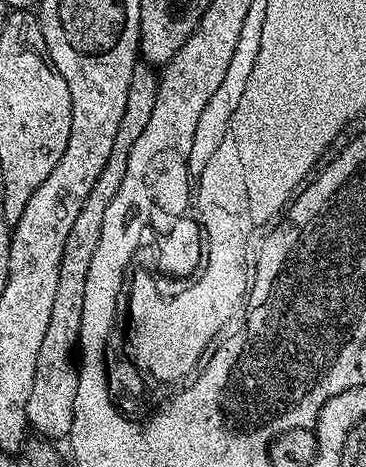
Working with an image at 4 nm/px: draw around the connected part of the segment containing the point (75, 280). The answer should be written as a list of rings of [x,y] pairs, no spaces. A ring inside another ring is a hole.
[[[147,62],[136,63],[130,90],[126,94],[126,114],[122,114],[122,122],[118,122],[118,134],[114,137],[114,150],[110,150],[110,158],[106,158],[106,166],[102,166],[98,182],[94,182],[90,194],[86,194],[86,202],[82,210],[78,210],[70,238],[66,238],[62,266],[58,270],[58,291],[54,293],[54,310],[50,310],[50,326],[46,326],[46,338],[42,338],[42,350],[38,350],[34,390],[30,390],[28,403],[28,423],[37,437],[59,441],[59,436],[60,439],[67,437],[74,422],[74,398],[78,394],[80,377],[78,345],[82,326],[82,298],[86,298],[86,274],[90,274],[90,258],[94,258],[94,246],[98,246],[98,238],[102,238],[102,218],[106,218],[106,206],[114,202],[122,186],[122,178],[126,178],[130,150],[134,142],[138,142],[142,130],[146,130],[150,114],[154,114],[154,102],[158,98],[159,89],[157,69]]]

